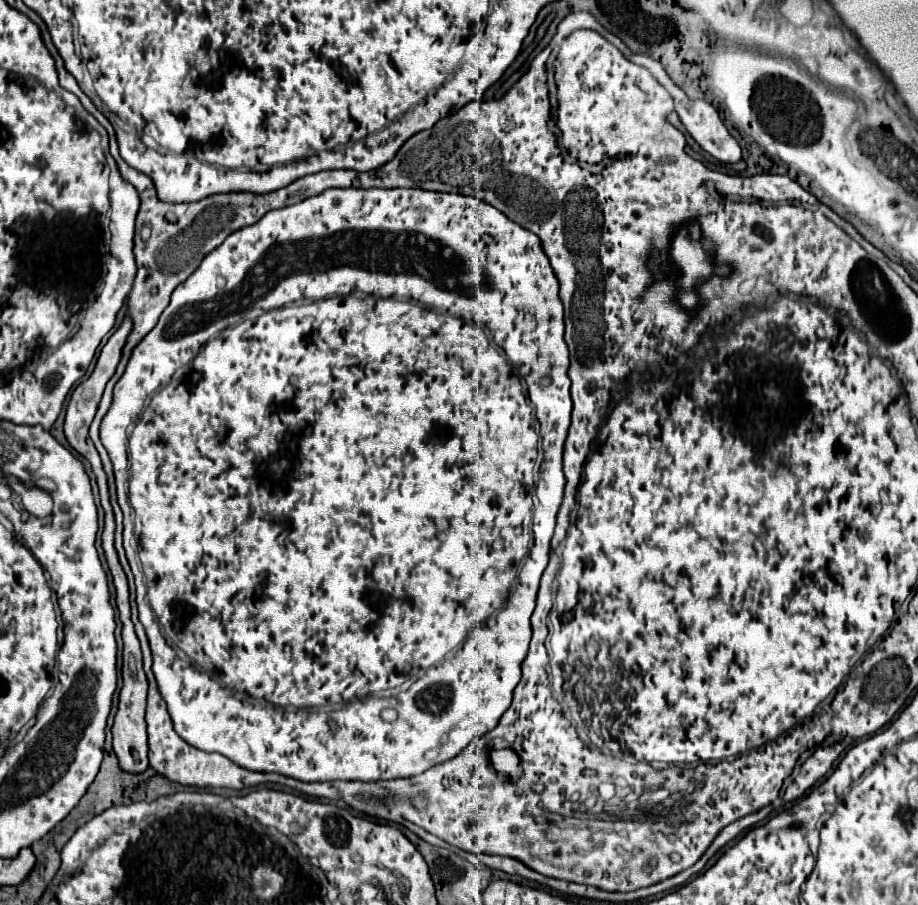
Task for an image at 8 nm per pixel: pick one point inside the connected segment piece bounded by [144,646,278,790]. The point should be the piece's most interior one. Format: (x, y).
(170, 756)

